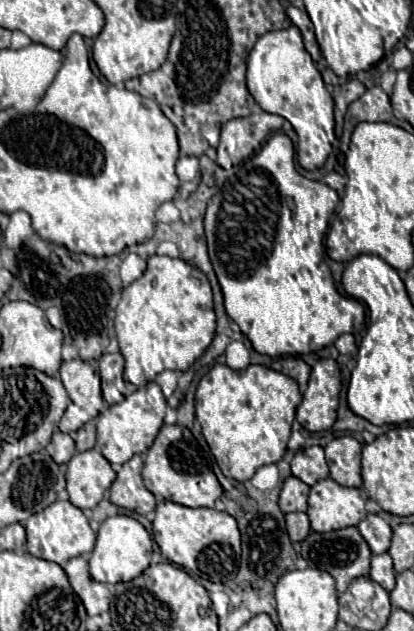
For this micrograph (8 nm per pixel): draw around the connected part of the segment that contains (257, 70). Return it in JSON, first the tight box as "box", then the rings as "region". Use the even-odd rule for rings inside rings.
{"box":[246,26,336,168],"region":[[[297,26],[267,32],[255,42],[247,58],[246,85],[251,96],[265,112],[279,114],[293,124],[299,136],[299,164],[303,168],[321,168],[332,151],[331,142],[336,138],[333,98],[323,84],[321,72],[305,50]]]}

